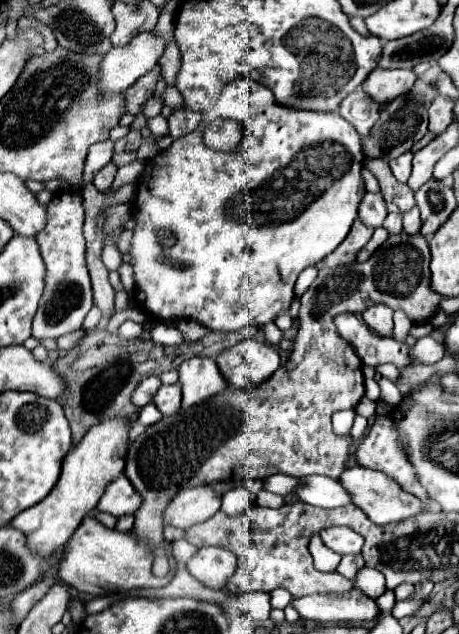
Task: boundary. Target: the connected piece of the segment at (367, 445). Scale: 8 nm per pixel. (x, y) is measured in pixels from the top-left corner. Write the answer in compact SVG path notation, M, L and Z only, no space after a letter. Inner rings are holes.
M386 415L386 417L378 417L376 423L372 425L372 429L364 435L364 439L362 439L360 445L358 445L356 459L358 459L358 463L360 463L362 467L378 469L378 471L386 473L388 477L392 477L394 481L398 481L398 483L402 485L402 489L406 489L406 491L412 493L412 495L418 495L418 497L428 505L428 509L434 507L432 497L430 497L428 491L418 483L418 479L416 479L416 471L414 471L414 467L408 463L408 457L406 457L406 453L404 453L400 441L398 441L396 425L392 423L392 419L390 419L388 415Z

